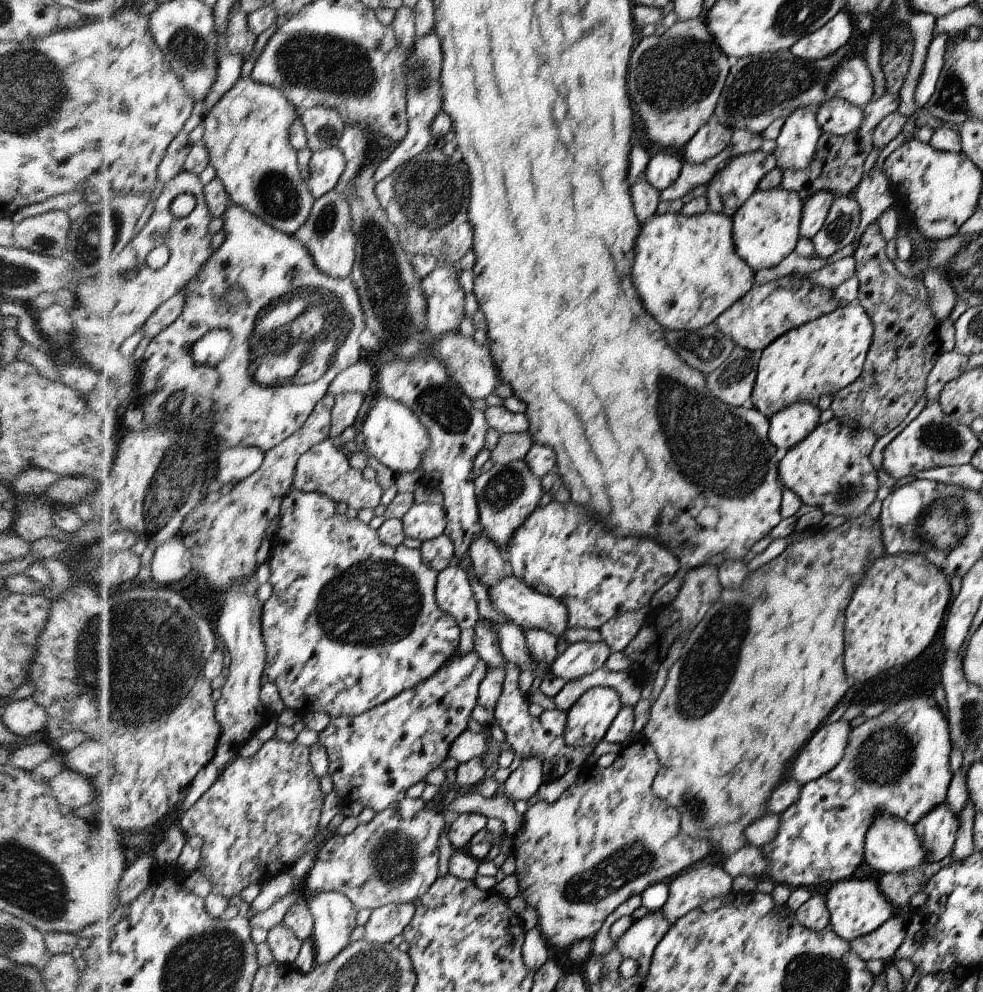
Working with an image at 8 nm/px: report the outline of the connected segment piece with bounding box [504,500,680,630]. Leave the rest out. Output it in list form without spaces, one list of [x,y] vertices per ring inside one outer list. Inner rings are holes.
[[[571,500],[560,504],[552,501],[536,510],[514,530],[504,550],[509,573],[541,594],[560,599],[567,606],[567,628],[599,630],[610,618],[638,610],[649,604],[652,595],[672,580],[680,568],[679,559],[671,551],[646,538],[614,538],[600,524],[592,522],[582,506]]]

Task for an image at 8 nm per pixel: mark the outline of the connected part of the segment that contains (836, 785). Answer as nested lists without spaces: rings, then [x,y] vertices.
[[[924,695],[899,701],[891,710],[853,728],[843,760],[830,773],[802,787],[799,799],[782,813],[777,838],[762,846],[768,861],[768,878],[775,884],[787,885],[792,889],[812,889],[824,882],[848,879],[864,858],[868,826],[878,813],[888,813],[916,825],[932,809],[946,801],[953,777],[950,771],[951,731],[940,707],[936,702],[930,706],[929,698]]]

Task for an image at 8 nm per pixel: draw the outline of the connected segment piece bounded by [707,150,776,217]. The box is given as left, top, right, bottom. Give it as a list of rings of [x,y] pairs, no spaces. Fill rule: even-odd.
[[[761,150],[750,152],[750,154],[740,154],[732,158],[718,174],[716,174],[707,185],[708,211],[716,212],[729,217],[734,216],[740,208],[758,190],[760,180],[776,167],[774,154],[765,154]]]

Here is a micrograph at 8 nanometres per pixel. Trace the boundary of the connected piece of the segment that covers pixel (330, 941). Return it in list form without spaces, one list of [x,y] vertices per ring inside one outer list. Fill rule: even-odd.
[[[337,891],[310,894],[309,901],[312,912],[315,914],[315,934],[311,940],[315,949],[315,965],[330,964],[348,948],[348,944],[351,944],[352,932],[358,927],[356,916],[359,911],[348,900],[348,896]]]

